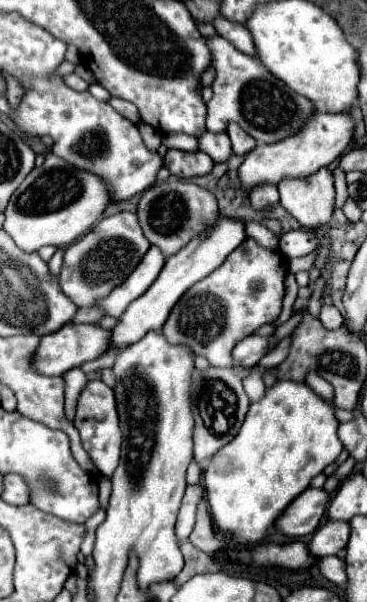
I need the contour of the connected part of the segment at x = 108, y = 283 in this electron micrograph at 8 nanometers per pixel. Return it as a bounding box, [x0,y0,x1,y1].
[59,211,151,307]

